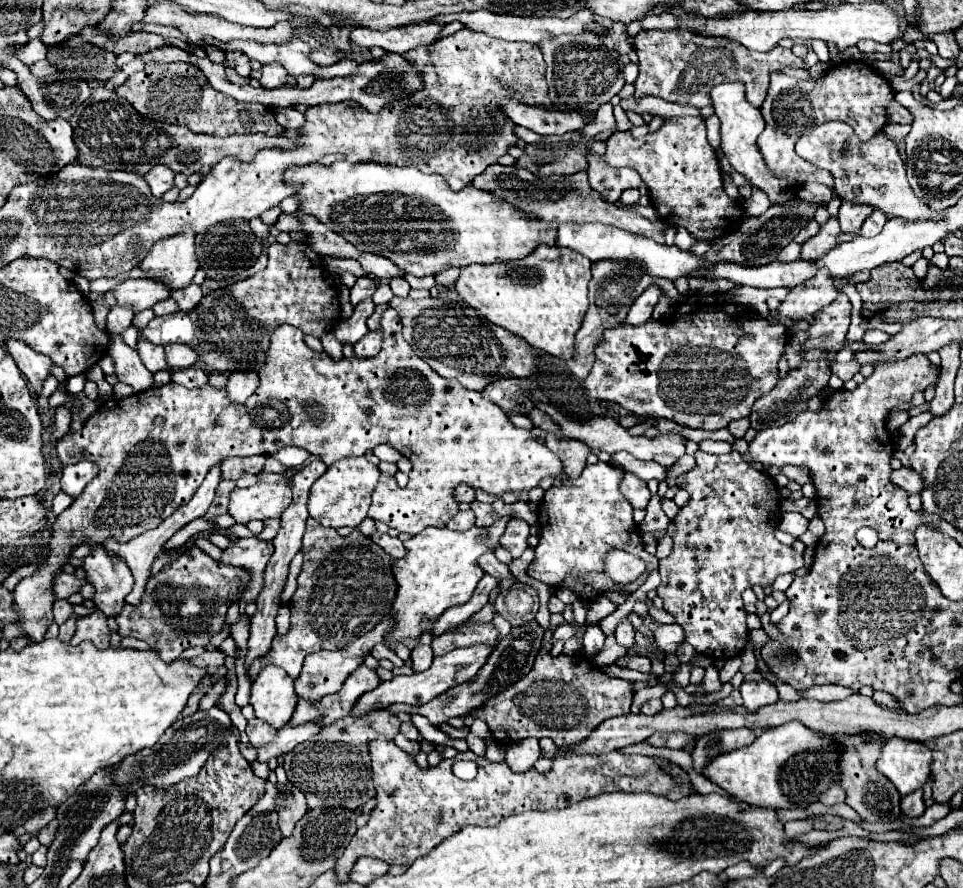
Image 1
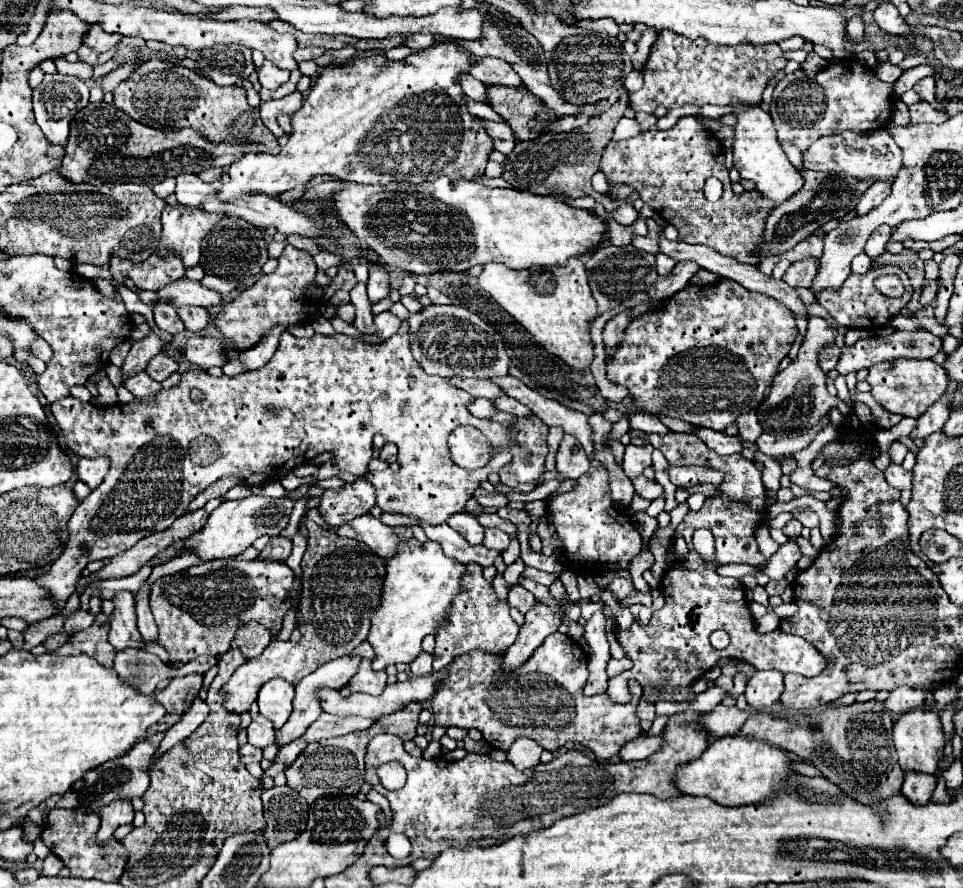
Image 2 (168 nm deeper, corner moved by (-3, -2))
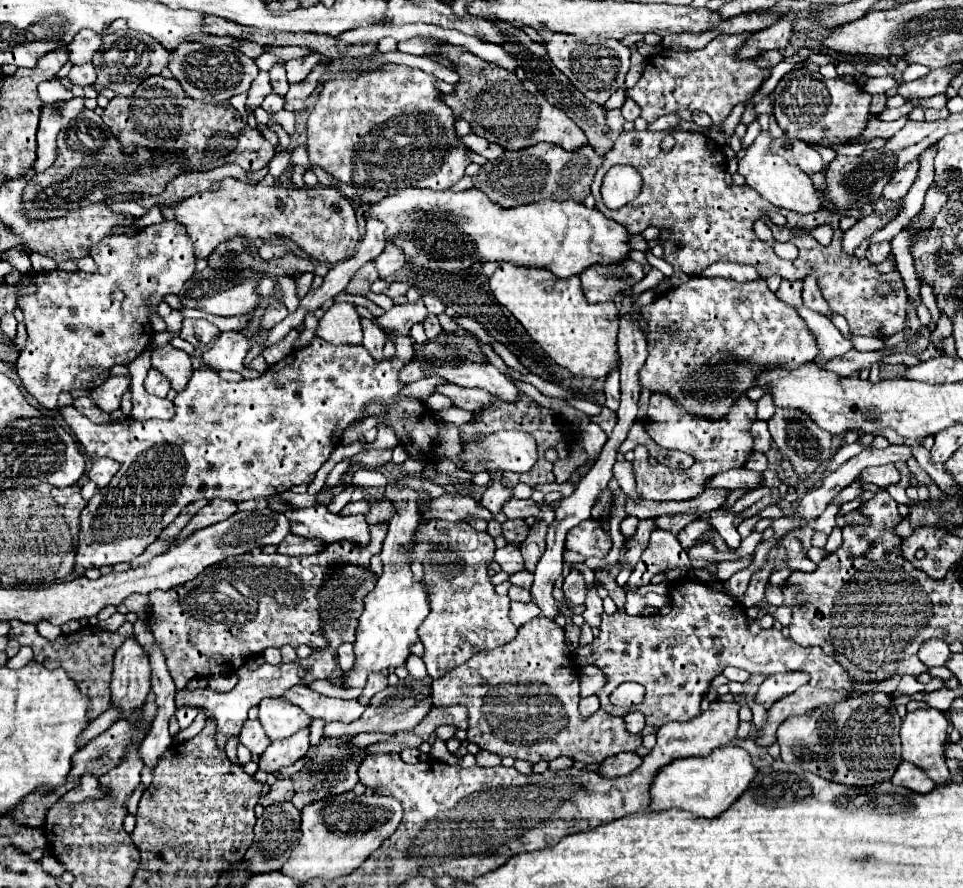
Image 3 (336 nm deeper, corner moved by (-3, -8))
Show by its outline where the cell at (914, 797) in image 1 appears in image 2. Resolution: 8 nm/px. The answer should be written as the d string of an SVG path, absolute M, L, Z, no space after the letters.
M908 772L904 776L904 786L902 794L912 802L912 804L926 804L932 796L932 790L936 786L936 778L930 774L922 772Z

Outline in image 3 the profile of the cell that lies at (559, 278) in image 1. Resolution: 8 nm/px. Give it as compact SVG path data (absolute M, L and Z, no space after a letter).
M500 264L496 272L490 276L490 288L496 300L506 306L512 316L526 328L526 332L532 336L534 342L540 344L540 348L560 366L568 368L576 376L588 376L588 378L602 378L610 374L620 364L618 356L618 326L620 326L620 314L614 302L602 302L600 306L592 306L586 302L580 278L558 278L552 272L546 272L544 268L518 268L516 264Z

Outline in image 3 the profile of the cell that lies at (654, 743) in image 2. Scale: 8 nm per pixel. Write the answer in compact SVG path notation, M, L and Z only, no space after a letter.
M634 752L628 754L618 754L618 756L610 756L604 762L600 762L600 776L610 776L610 778L618 778L618 776L626 776L630 772L634 772L638 766L642 764L642 758L636 756Z

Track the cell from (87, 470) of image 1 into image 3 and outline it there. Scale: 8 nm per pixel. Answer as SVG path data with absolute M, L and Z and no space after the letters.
M94 458L88 476L90 476L90 480L96 482L98 488L104 488L112 480L112 476L118 472L118 468L120 468L120 464L112 458Z

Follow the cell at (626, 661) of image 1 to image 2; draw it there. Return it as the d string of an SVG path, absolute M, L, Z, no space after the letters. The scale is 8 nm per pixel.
M612 658L612 660L608 662L606 672L608 672L608 676L612 678L612 676L618 676L618 674L622 674L622 672L630 670L630 666L632 666L630 658L622 658L622 660L614 660L614 658Z

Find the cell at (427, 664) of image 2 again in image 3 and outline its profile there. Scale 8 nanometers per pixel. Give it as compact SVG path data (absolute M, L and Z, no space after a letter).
M410 654L408 660L406 660L406 668L408 668L408 672L412 674L412 678L426 678L426 676L428 676L428 674L426 674L426 666L424 666L424 662L422 662L420 656Z

